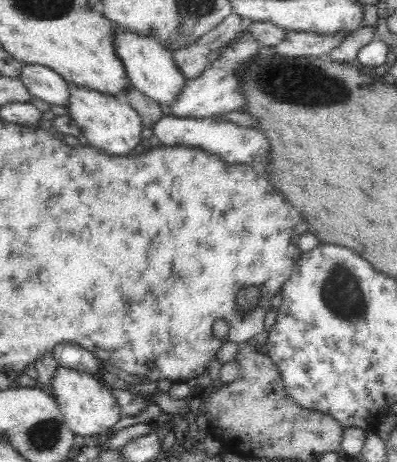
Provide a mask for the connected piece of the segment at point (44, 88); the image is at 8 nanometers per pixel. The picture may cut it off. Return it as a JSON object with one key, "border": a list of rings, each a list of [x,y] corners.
{"border":[[[25,64],[21,68],[19,79],[31,96],[49,105],[65,106],[69,102],[68,81],[47,67]]]}

